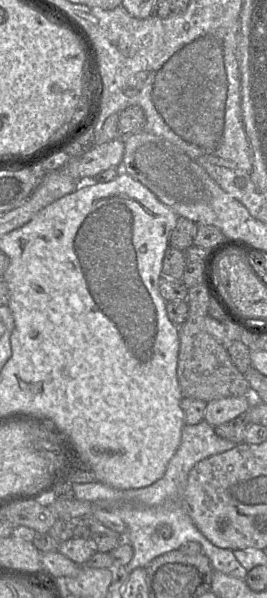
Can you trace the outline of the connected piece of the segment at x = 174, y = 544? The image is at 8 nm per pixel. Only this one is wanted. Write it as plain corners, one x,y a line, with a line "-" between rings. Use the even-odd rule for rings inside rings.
205,419
196,425
186,424
182,429
180,445
170,460
164,476
155,483
147,487
128,490
116,489
99,481
73,483
72,487
75,492
75,498
92,502
128,503
115,504
115,506
106,508
106,510
111,510
113,513
117,514
127,526
123,539
129,542
134,550
133,558
125,566
127,570
132,571
136,568
145,568
156,557
173,550
179,550
180,546
186,542
197,542
197,540
199,540
204,543
209,541
197,528
189,514
184,509
184,491
187,485
189,473
201,460
231,450
236,445
236,443
230,440
219,437
215,433
214,427

